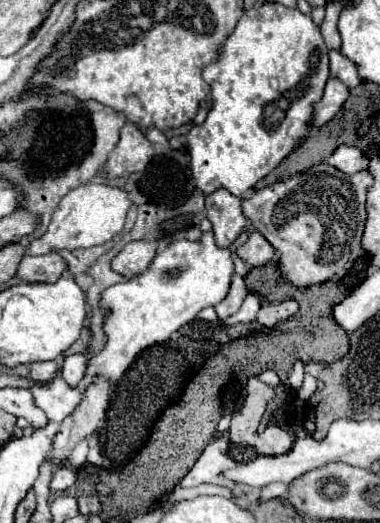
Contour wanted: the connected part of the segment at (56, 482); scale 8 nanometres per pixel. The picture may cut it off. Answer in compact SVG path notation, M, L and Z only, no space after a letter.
M61 468L61 470L53 476L49 488L61 492L61 490L67 490L69 486L73 486L73 484L75 484L75 472L71 472L71 470L67 470L67 468Z

